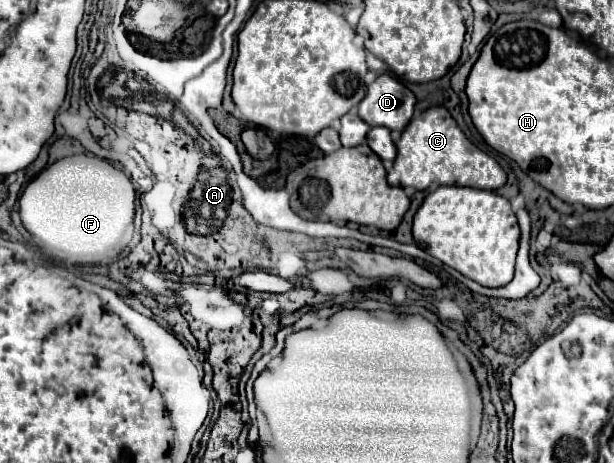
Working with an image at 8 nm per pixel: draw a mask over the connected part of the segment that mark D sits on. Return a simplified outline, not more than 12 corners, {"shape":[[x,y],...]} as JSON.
{"shape":[[391,73],[359,103],[369,125],[403,131],[415,95]]}

